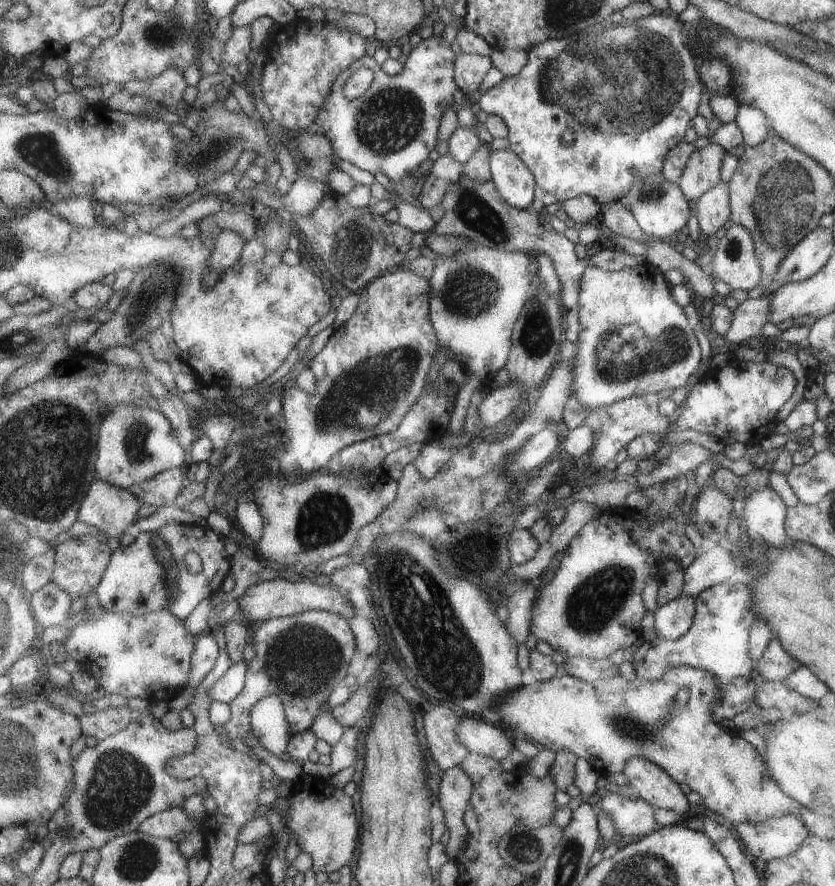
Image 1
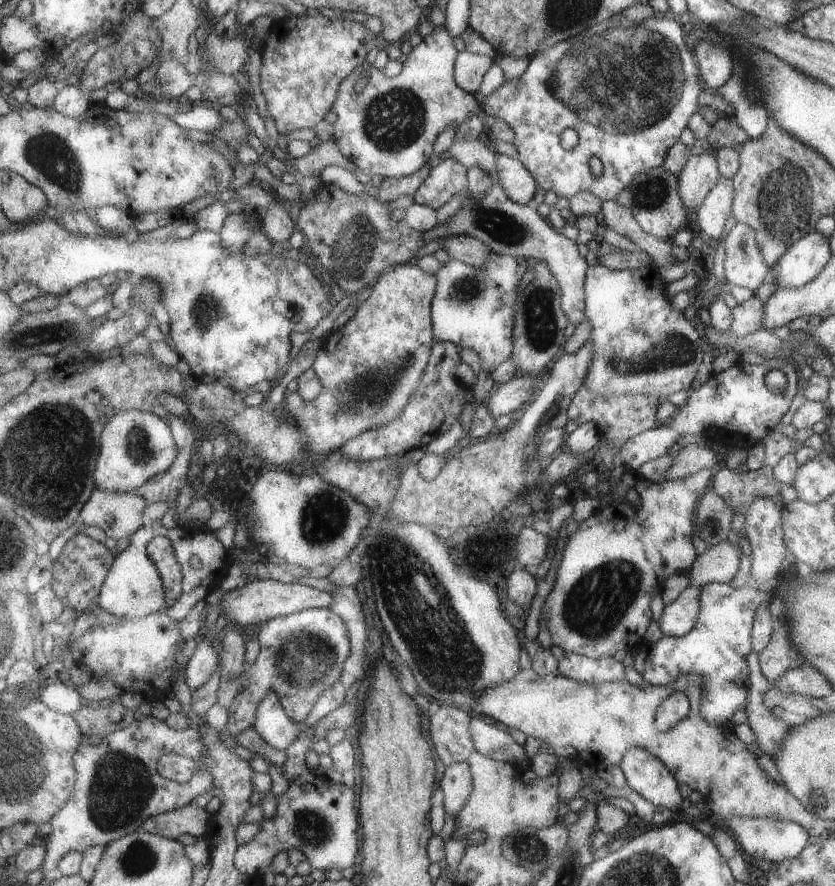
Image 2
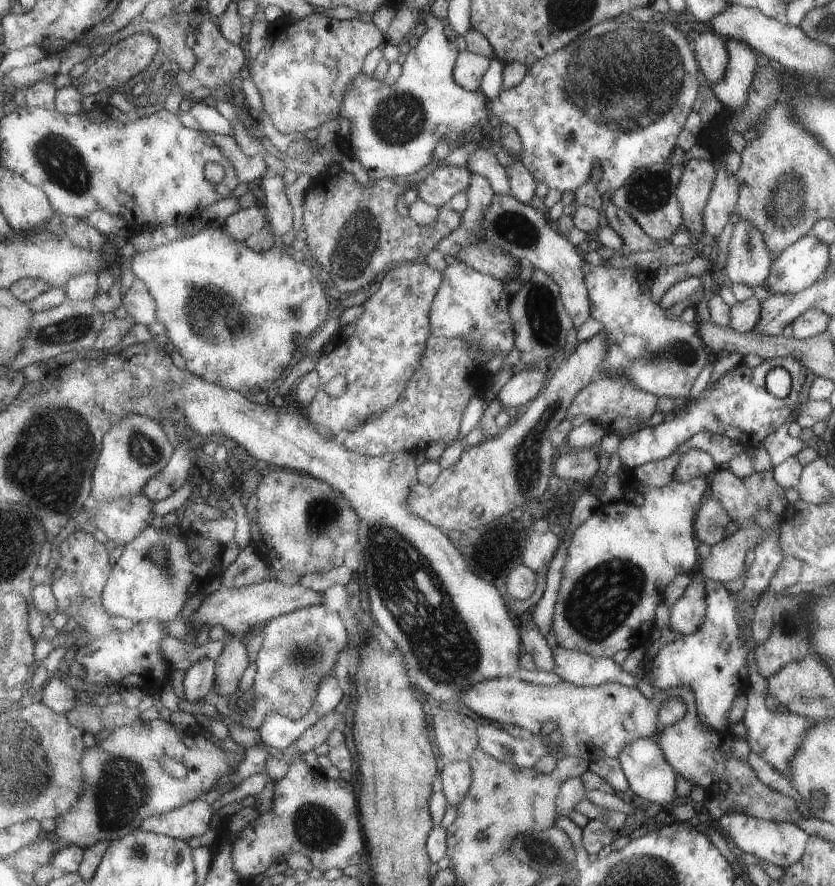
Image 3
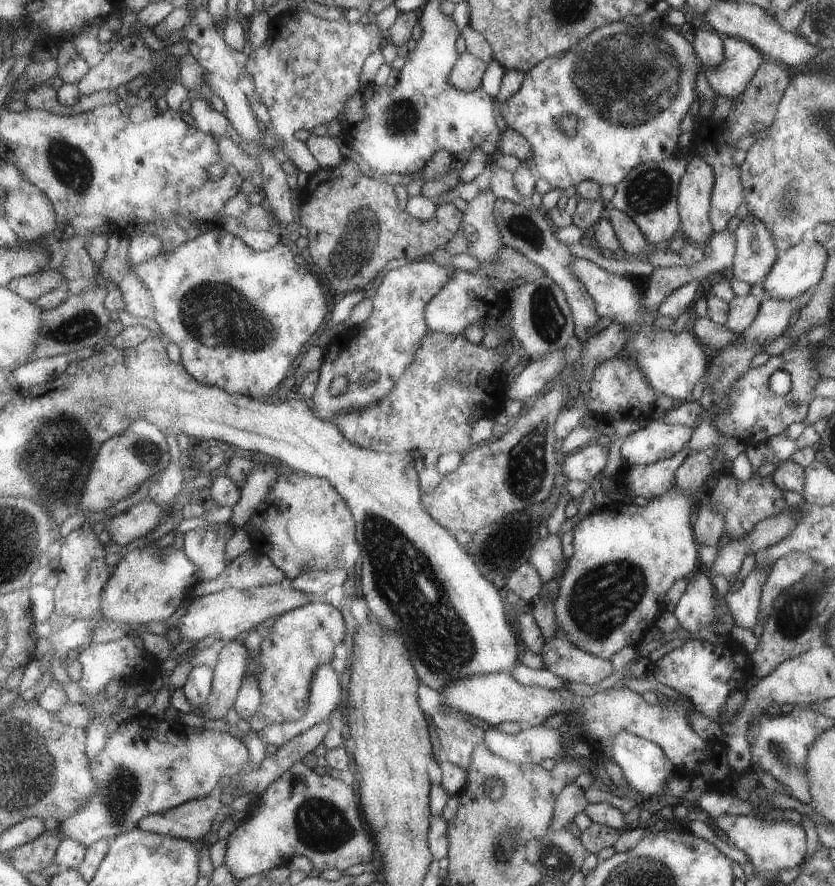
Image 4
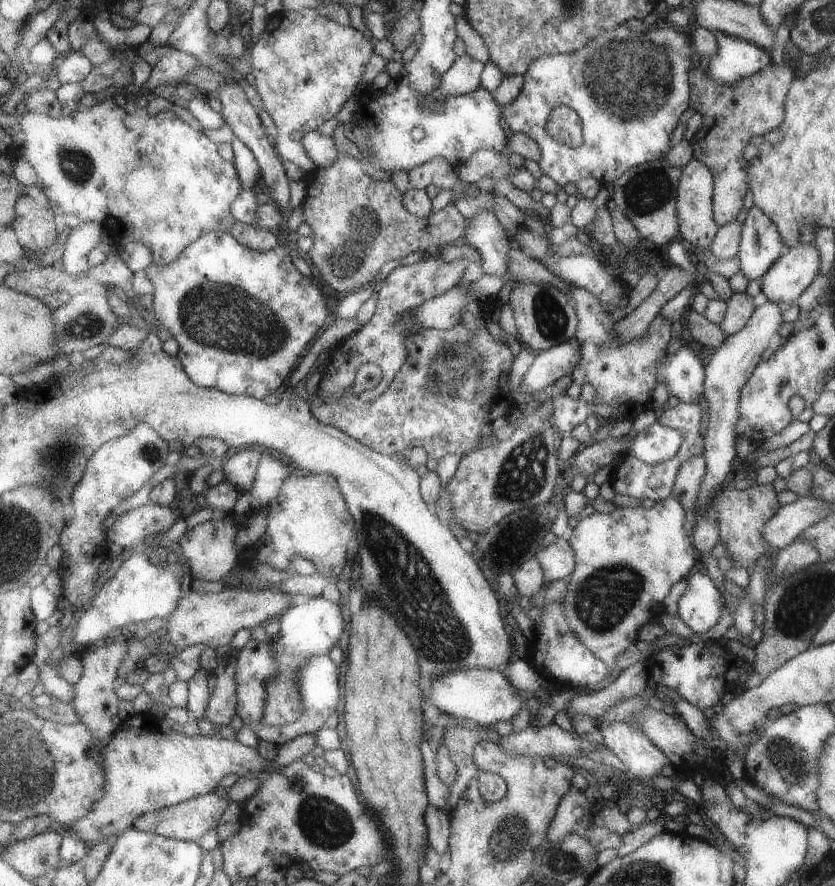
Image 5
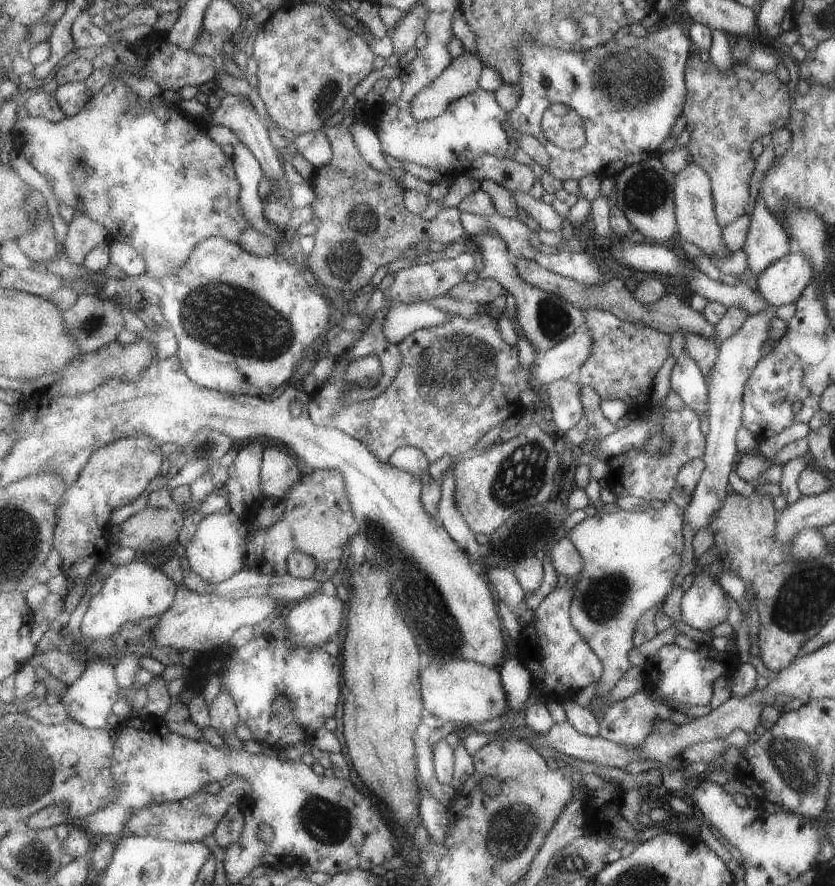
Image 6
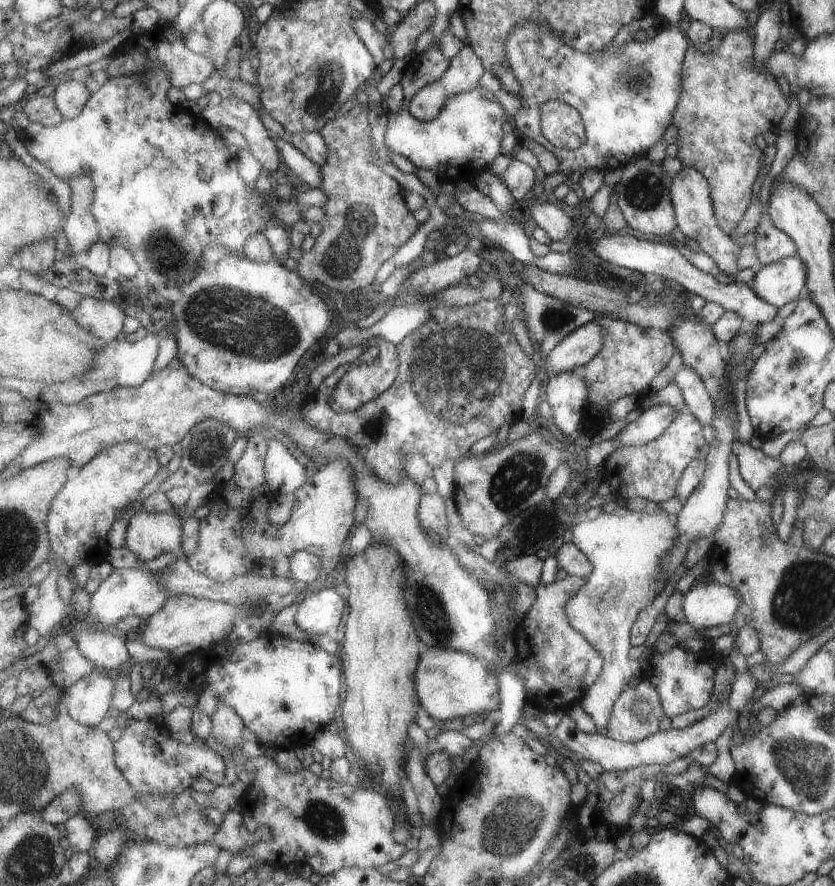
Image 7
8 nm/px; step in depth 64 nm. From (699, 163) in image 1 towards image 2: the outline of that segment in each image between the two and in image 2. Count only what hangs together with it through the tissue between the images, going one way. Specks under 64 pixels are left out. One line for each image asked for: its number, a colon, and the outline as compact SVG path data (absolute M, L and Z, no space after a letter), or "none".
2: M709 150L707 154L693 156L679 174L679 194L689 210L699 210L721 180L715 152Z

